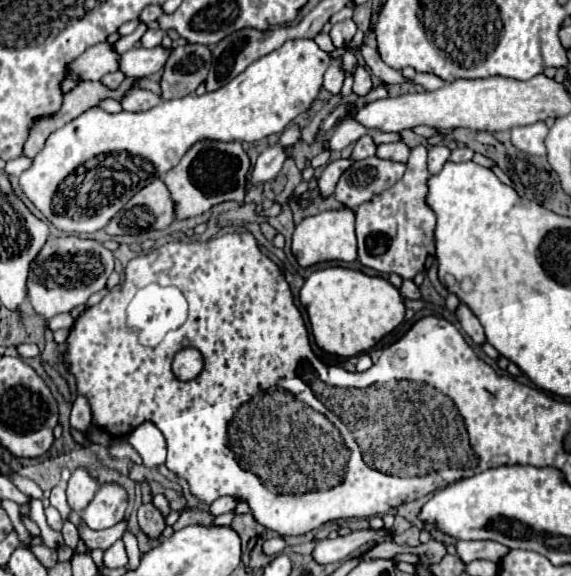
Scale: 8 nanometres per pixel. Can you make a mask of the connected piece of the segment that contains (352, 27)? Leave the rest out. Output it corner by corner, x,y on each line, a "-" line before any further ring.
346,19
346,21
342,21
342,23
332,25
330,37
332,37
332,41
334,41
336,47
342,47
342,43
344,43
346,39
352,39
352,37
354,37
356,29
358,29
356,23
354,23
352,19

